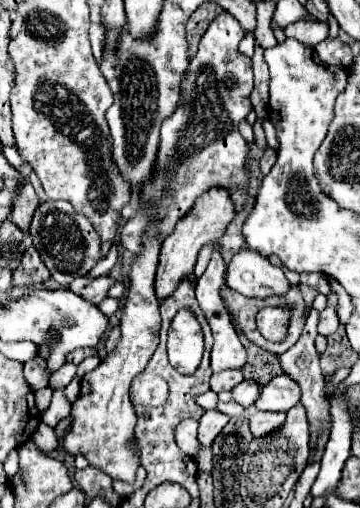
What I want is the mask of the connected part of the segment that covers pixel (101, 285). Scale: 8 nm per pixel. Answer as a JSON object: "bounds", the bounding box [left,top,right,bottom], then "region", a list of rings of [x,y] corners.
{"bounds":[79,276,115,304],"region":[[[101,276],[101,278],[91,280],[79,294],[85,296],[85,300],[89,300],[89,302],[99,304],[99,302],[107,296],[107,290],[109,290],[113,284],[115,284],[113,278],[109,278],[109,276]]]}

